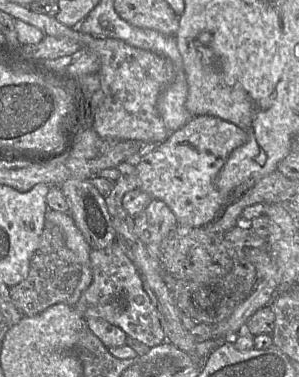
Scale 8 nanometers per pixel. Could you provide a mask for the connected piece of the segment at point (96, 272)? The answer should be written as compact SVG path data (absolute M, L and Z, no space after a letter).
M115 241L107 248L92 249L90 262L92 282L73 306L76 312L84 319L104 319L150 348L166 341L156 309L143 288L136 266L127 256L123 246Z

